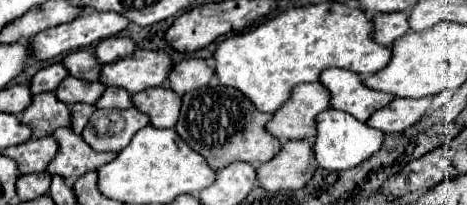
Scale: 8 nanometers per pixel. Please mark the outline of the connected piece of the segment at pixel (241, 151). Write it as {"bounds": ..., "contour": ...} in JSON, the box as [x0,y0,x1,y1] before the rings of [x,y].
{"bounds":[175,84,281,170],"contour":[[[209,84],[183,96],[181,116],[175,130],[193,150],[197,150],[209,162],[213,170],[221,170],[233,162],[249,162],[253,166],[261,166],[263,162],[275,158],[275,154],[281,150],[281,142],[265,130],[265,124],[271,118],[273,114],[259,112],[253,102],[239,90],[221,84]]]}

